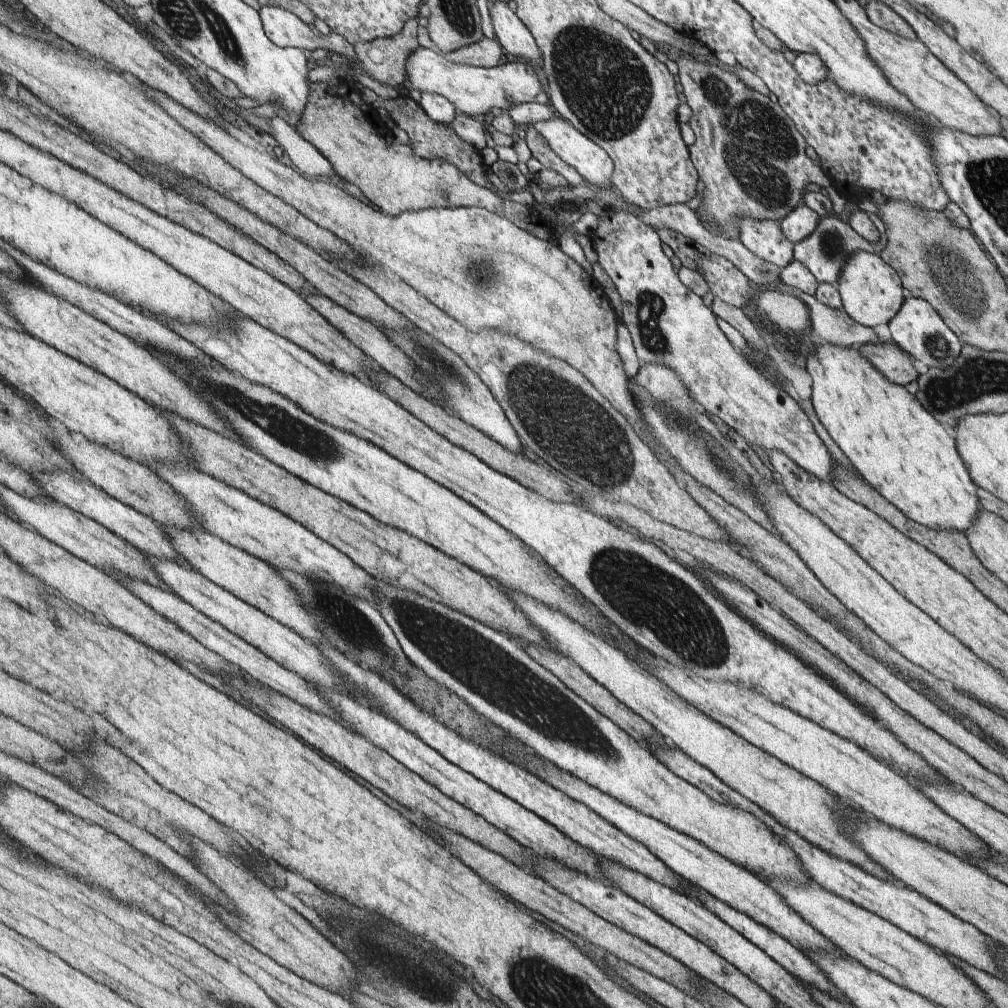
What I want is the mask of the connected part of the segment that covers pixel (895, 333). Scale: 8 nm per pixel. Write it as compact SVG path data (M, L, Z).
M907 295L904 304L896 316L892 317L888 326L896 346L928 367L946 370L956 362L962 352L963 343L960 338L946 326L942 317L924 299Z

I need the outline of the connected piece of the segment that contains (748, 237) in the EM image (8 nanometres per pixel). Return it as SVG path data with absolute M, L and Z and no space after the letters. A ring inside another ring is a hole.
M740 218L740 242L752 254L783 269L793 261L794 243L784 236L779 220Z

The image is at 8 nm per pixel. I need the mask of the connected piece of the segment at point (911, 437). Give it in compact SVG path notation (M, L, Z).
M817 343L813 354L807 356L806 369L810 374L811 401L818 419L831 438L846 454L862 478L899 508L909 519L927 528L958 530L971 527L978 516L982 501L976 495L977 486L958 454L954 436L918 402L906 386L888 382L872 364L860 354L859 348L842 348Z

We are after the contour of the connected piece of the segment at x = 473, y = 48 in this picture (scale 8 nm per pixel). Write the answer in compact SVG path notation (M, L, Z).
M484 37L480 43L460 48L459 51L448 52L448 60L457 64L471 65L474 67L493 67L499 65L502 55L502 46L496 39Z

